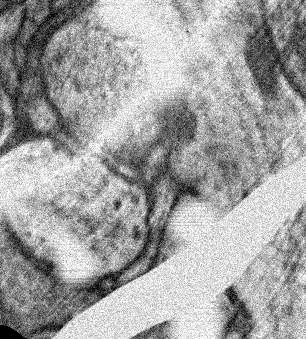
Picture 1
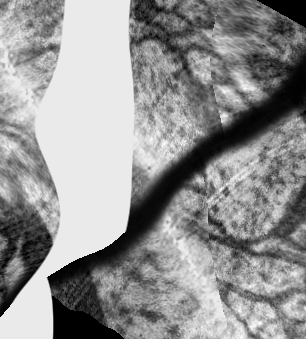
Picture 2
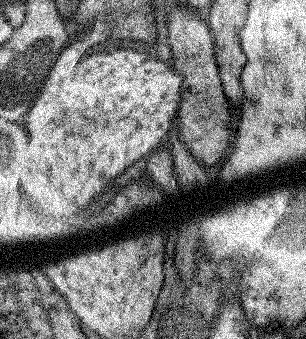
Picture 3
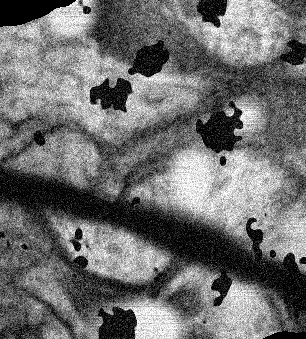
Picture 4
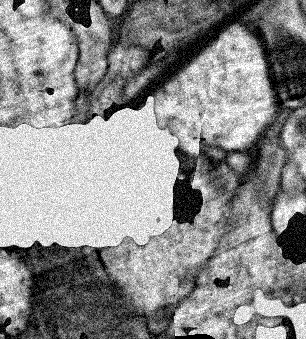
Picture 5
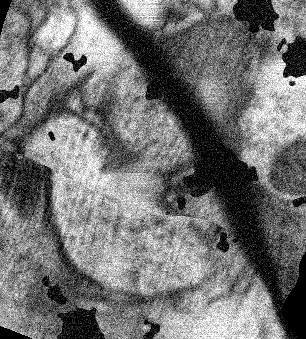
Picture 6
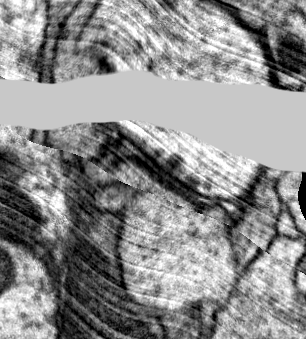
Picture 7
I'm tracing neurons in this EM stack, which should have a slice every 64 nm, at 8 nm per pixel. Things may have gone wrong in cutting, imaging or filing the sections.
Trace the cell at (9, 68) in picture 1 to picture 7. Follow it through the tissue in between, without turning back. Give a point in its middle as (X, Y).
(287, 227)

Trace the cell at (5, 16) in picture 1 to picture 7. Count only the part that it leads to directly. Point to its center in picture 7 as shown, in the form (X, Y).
(285, 252)

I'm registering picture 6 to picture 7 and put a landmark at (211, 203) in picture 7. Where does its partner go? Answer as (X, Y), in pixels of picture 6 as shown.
(91, 114)

